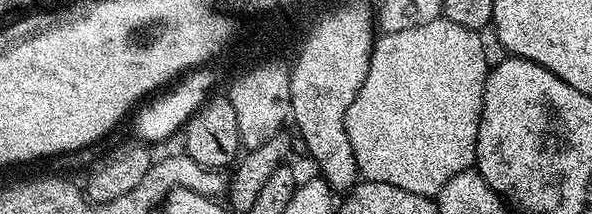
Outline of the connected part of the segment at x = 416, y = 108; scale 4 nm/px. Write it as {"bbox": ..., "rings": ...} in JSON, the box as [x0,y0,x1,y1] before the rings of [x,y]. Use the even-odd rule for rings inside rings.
{"bbox":[345,17,489,195],"rings":[[[441,17],[429,20],[429,24],[421,24],[417,28],[405,28],[405,32],[393,32],[376,37],[375,45],[371,48],[369,72],[349,108],[345,112],[345,132],[349,136],[349,144],[353,144],[353,156],[360,175],[366,181],[393,184],[393,188],[405,188],[405,192],[438,195],[439,190],[457,176],[457,172],[472,169],[475,164],[475,149],[477,148],[477,132],[483,111],[483,93],[485,92],[486,78],[489,71],[487,64],[487,50],[478,33],[469,28],[461,28],[461,24],[453,24],[453,20]]]}

